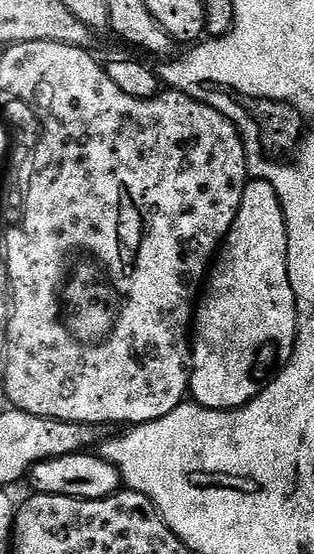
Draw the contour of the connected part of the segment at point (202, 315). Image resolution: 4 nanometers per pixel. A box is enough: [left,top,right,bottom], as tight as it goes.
[189,179,298,408]

